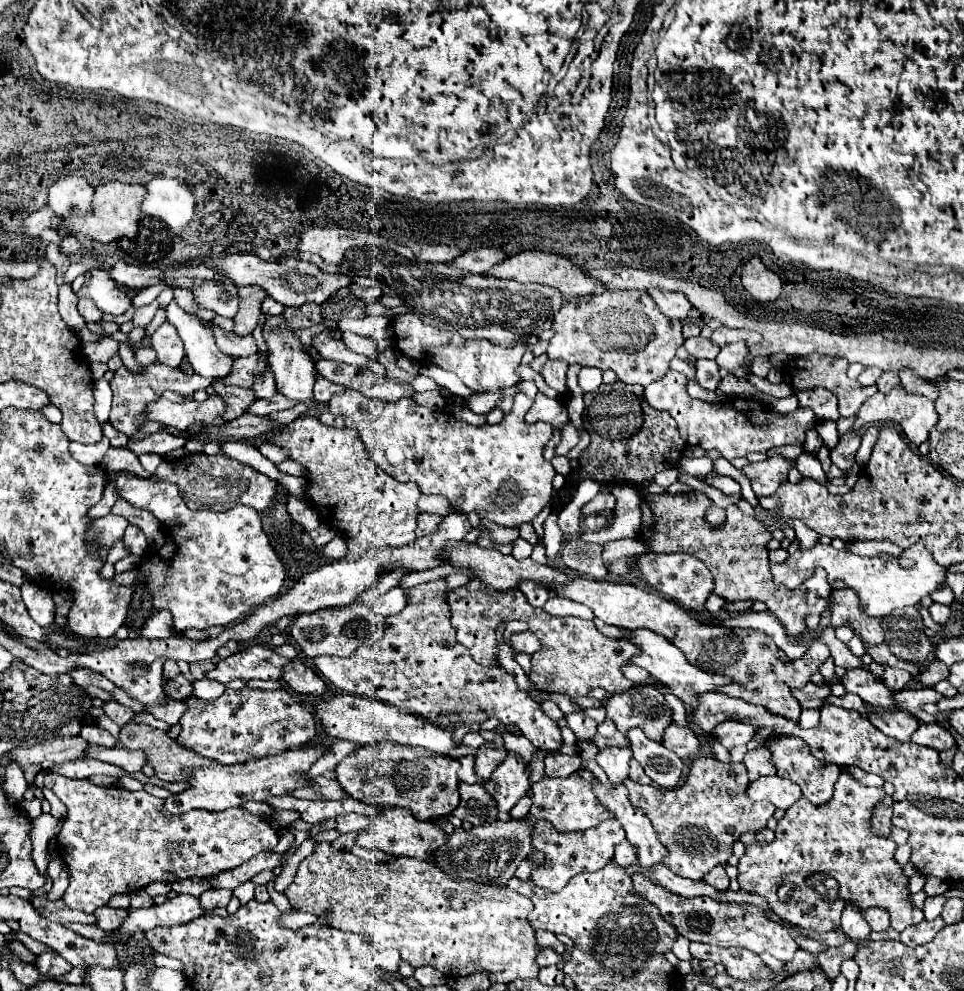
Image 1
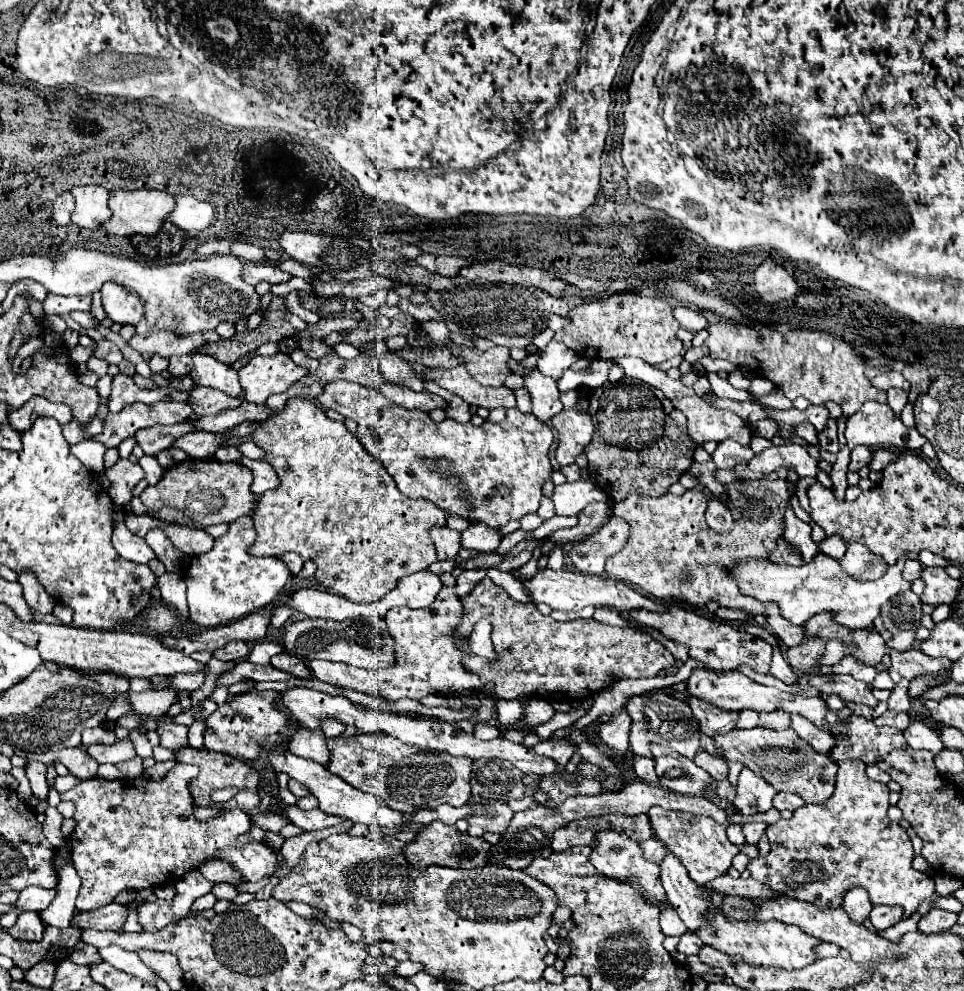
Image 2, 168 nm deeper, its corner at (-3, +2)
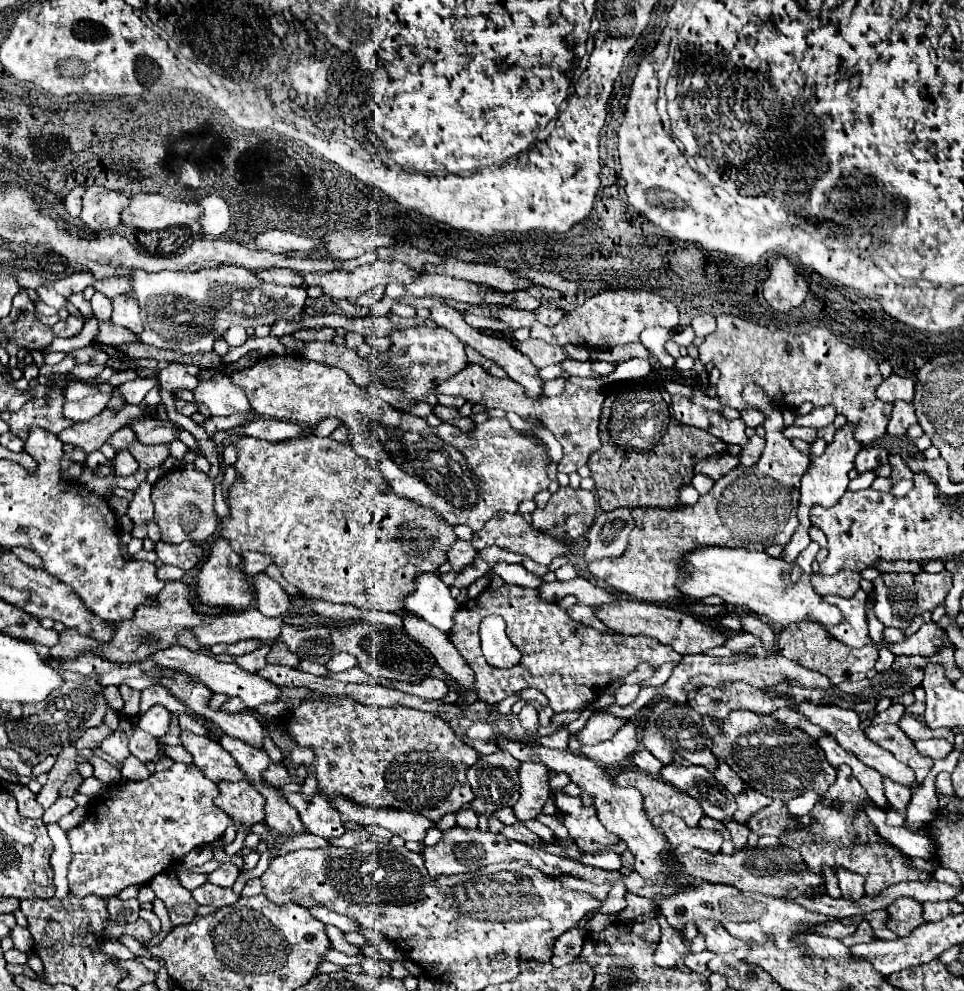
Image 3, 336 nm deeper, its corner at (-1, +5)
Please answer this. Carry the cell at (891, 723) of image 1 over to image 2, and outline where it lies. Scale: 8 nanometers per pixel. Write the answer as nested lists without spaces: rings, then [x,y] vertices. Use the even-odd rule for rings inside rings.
[[[912,721],[912,725],[904,731],[904,737],[912,749],[926,749],[934,755],[944,749],[938,731],[926,727],[922,721]]]

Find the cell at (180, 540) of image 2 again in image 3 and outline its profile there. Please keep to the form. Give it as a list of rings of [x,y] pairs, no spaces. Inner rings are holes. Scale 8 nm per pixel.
[[[142,482],[140,488],[136,490],[134,500],[130,502],[128,518],[132,520],[132,532],[130,534],[134,538],[146,538],[148,536],[148,522],[154,518],[150,490],[152,490],[152,486],[148,482]]]

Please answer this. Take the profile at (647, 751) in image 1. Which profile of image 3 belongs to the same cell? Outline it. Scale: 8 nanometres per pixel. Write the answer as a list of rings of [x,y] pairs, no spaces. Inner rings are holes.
[[[674,756],[672,764],[660,770],[660,778],[678,788],[680,792],[696,798],[704,814],[710,818],[722,820],[736,812],[734,796],[714,780],[712,772],[702,766],[694,766],[680,756]]]

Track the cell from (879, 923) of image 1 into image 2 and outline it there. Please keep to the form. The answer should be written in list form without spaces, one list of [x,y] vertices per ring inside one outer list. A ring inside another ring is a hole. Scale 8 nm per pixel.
[[[876,905],[876,907],[872,907],[872,911],[870,911],[870,921],[872,921],[872,925],[874,925],[878,931],[896,925],[902,917],[904,917],[904,907],[896,907],[896,905],[894,905],[894,907]]]

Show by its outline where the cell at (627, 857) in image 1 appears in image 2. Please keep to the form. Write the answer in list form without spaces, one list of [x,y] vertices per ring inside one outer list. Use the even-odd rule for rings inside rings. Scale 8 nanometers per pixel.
[[[648,839],[648,841],[642,841],[640,843],[640,847],[642,847],[642,851],[644,851],[644,859],[648,859],[648,861],[652,861],[652,863],[662,863],[662,859],[664,859],[664,855],[666,855],[666,847],[664,847],[664,843],[660,843],[658,839]]]

